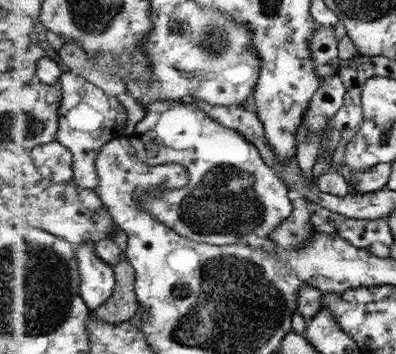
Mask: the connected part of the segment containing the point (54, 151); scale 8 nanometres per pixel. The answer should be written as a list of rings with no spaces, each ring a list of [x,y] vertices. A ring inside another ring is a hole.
[[[56,140],[34,147],[31,153],[44,179],[62,184],[74,182],[74,153],[65,143]]]

